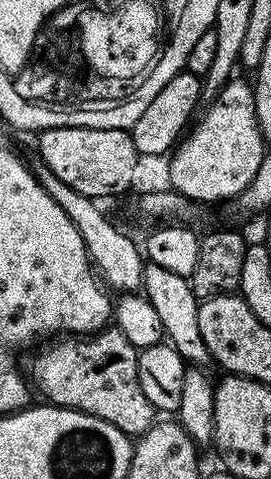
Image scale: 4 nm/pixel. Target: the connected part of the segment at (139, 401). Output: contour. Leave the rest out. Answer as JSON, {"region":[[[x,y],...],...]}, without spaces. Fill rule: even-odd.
{"region":[[[105,328],[91,336],[64,336],[41,345],[36,352],[37,354],[32,358],[30,382],[35,389],[37,386],[48,397],[45,399],[51,405],[93,414],[114,424],[114,428],[129,436],[144,434],[157,421],[157,410],[150,404],[150,400],[146,400],[146,392],[142,392],[142,384],[138,384],[136,346],[130,344],[130,340],[126,340],[126,336],[122,336],[120,330]]]}

